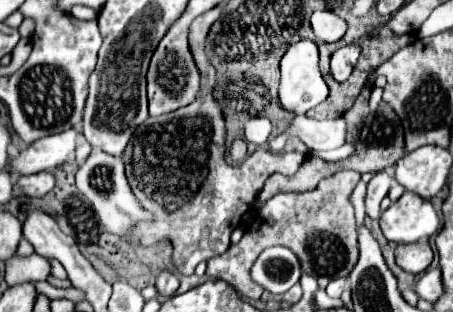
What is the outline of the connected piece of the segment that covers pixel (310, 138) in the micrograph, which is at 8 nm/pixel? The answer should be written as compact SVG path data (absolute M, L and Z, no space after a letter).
M298 115L294 119L292 127L288 129L288 133L284 133L284 135L276 137L274 141L270 141L270 149L272 151L282 151L286 139L292 137L292 135L300 137L310 151L336 149L336 147L344 145L346 123L344 123L342 117L330 119L330 121L316 121L316 119L308 119L304 115Z

